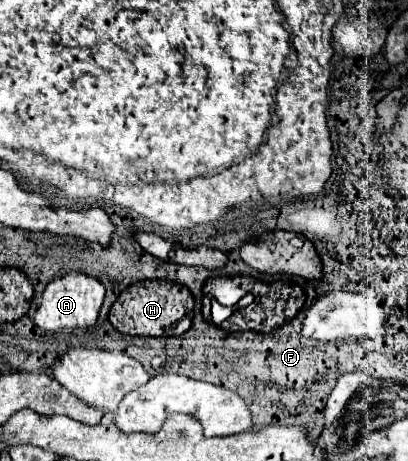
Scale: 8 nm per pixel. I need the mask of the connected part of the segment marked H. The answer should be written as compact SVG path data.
M167 281L133 283L125 291L121 291L119 299L113 303L109 321L119 333L127 335L141 335L141 337L183 335L193 325L193 295L189 293L189 289Z

